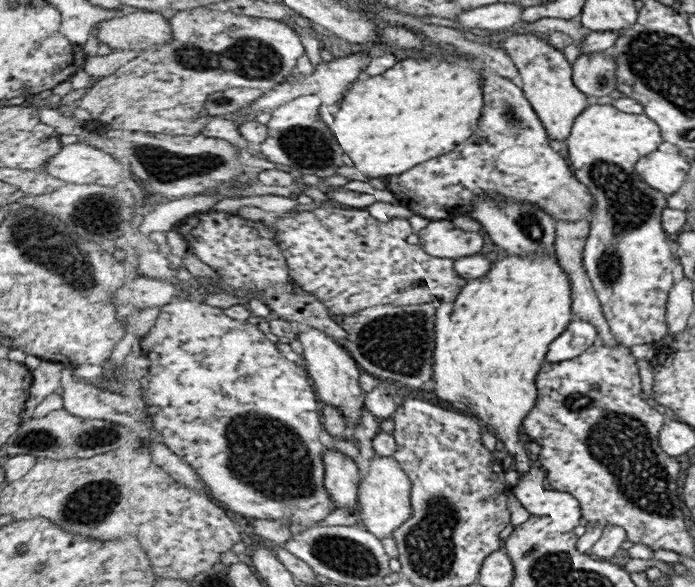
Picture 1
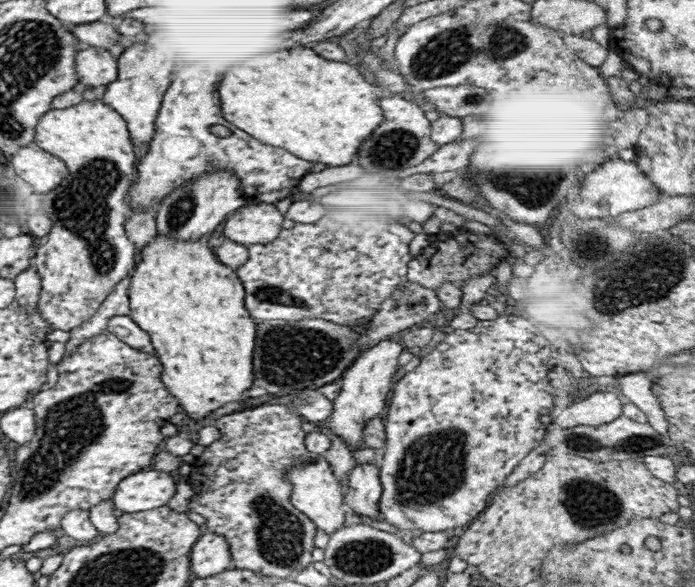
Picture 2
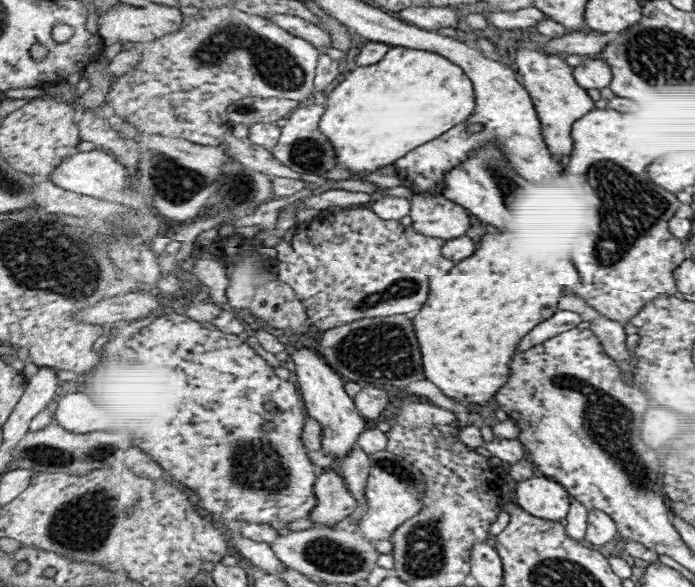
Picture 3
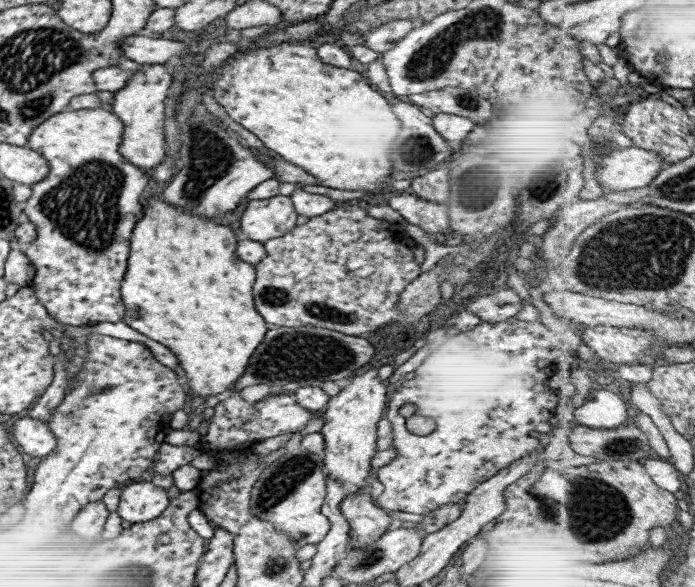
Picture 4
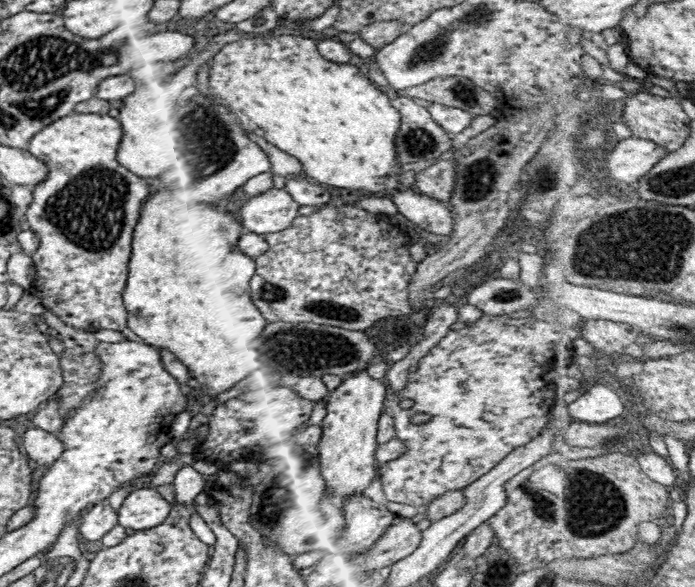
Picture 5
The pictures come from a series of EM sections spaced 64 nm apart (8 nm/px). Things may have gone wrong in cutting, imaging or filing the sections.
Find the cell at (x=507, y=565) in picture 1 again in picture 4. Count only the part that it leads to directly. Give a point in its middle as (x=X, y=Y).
(x=218, y=557)

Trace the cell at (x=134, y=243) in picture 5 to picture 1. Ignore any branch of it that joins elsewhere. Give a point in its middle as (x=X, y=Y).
(x=499, y=335)

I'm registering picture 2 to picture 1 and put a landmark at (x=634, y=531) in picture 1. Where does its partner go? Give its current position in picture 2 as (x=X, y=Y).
(x=52, y=521)

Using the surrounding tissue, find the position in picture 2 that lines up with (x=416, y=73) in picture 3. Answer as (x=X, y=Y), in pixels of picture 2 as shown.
(x=280, y=75)

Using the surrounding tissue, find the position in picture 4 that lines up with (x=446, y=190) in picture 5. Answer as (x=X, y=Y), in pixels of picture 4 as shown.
(x=448, y=196)

